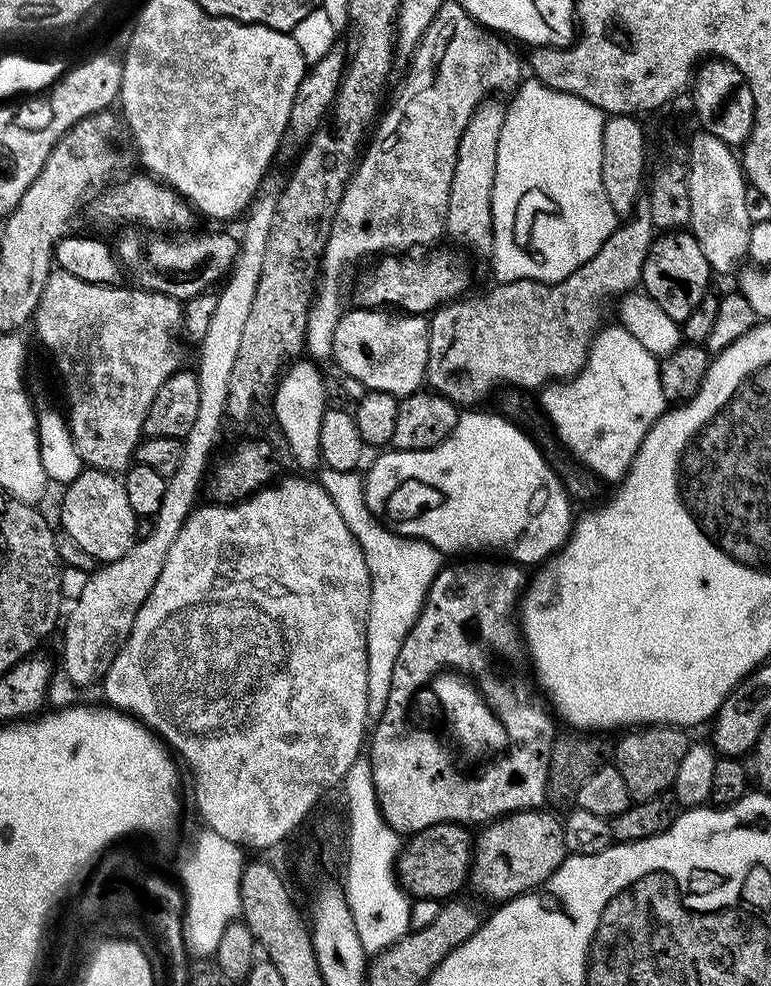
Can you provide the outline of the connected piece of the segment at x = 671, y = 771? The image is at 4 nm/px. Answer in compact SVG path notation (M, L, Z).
M640 726L621 735L624 737L620 745L614 748L614 767L622 774L633 801L663 796L671 789L674 777L678 774L678 765L682 763L682 758L686 758L690 743L688 735L687 731L676 726Z

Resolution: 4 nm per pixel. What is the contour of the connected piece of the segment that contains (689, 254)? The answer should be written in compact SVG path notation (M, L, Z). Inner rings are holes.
M671 230L657 235L646 254L646 262L642 266L640 284L658 306L670 318L682 322L694 314L694 306L702 302L702 298L710 291L708 279L713 279L712 268L706 262L706 254L702 254L702 246L698 246L695 236L688 230Z

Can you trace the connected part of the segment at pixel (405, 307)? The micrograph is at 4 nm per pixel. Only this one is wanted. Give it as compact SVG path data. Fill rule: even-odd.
M440 252L424 259L421 264L402 264L401 257L381 257L374 270L368 273L354 290L354 300L359 307L378 308L384 303L398 306L409 315L425 315L449 300L461 297L466 291L466 276L457 260Z

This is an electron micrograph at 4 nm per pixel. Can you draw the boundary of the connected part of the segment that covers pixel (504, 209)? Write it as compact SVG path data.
M535 78L525 79L515 89L512 98L512 102L510 101L507 105L507 116L505 124L502 126L501 137L498 138L497 170L494 174L492 192L493 248L490 253L492 272L497 276L495 279L501 284L520 279L554 284L562 282L568 275L574 274L583 263L590 262L590 258L594 258L594 254L598 254L602 242L606 242L606 238L610 238L610 234L618 223L618 217L610 206L610 198L606 198L606 190L602 186L602 134L606 116L590 102L586 102L574 94L547 88L545 84Z

